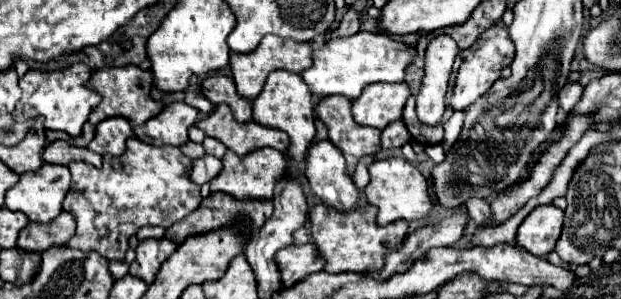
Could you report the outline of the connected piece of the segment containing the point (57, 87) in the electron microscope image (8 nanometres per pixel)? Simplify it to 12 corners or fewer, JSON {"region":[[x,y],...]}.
{"region":[[81,62],[19,78],[17,114],[81,136],[101,96]]}

